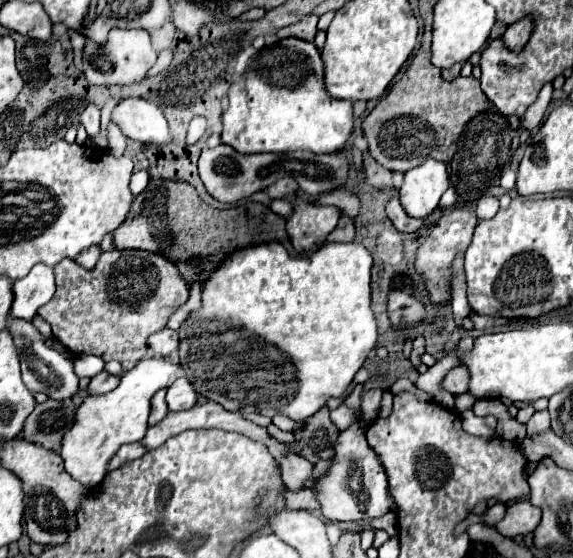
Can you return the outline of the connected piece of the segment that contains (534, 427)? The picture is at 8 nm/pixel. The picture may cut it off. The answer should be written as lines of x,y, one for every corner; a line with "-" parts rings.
535,411
527,423
527,433
535,435
535,433
541,433
545,429
549,429
549,413
547,411

